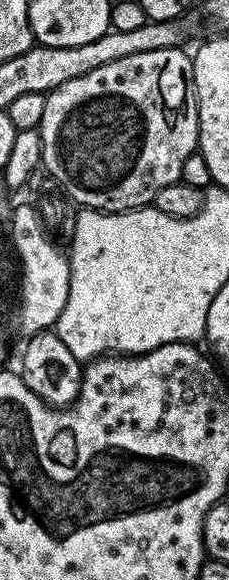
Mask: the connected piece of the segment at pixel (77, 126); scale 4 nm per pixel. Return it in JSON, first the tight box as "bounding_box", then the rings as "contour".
{"bounding_box":[39,48,198,213],"contour":[[[184,48],[160,49],[159,51],[143,51],[139,55],[127,55],[127,59],[115,59],[115,63],[107,63],[103,67],[95,67],[87,75],[79,75],[79,79],[71,79],[58,89],[49,92],[43,107],[43,119],[39,126],[43,139],[43,155],[41,165],[50,178],[53,177],[58,186],[67,194],[70,202],[78,201],[78,206],[87,209],[101,210],[104,213],[125,213],[128,209],[142,209],[152,206],[155,195],[163,191],[163,187],[171,187],[171,183],[181,180],[183,163],[187,163],[187,155],[198,152],[197,132],[197,96],[193,86],[193,59]]]}

